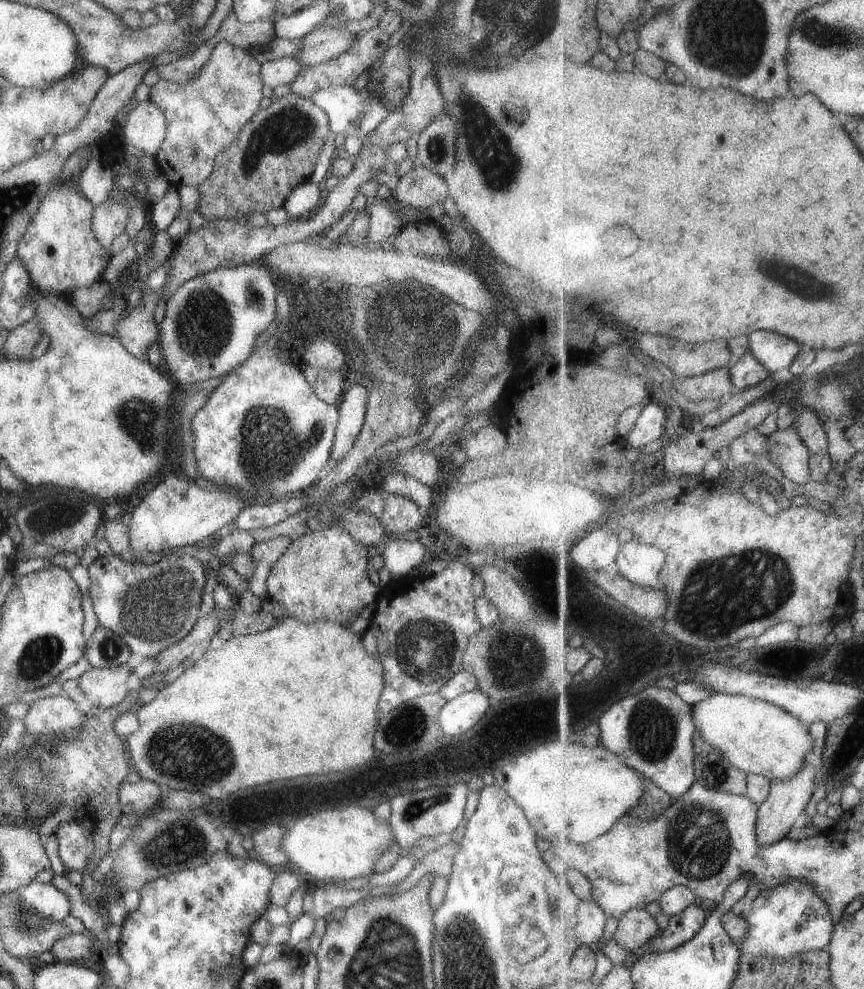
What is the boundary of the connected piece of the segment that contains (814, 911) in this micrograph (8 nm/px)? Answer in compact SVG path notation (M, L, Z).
M799 880L783 882L769 892L760 892L743 918L749 924L749 932L741 942L742 954L768 959L789 958L813 950L825 950L833 940L836 927L826 900L813 886Z

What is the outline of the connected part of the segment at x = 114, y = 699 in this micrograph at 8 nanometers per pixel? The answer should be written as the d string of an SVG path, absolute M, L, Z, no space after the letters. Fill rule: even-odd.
M126 662L115 668L91 668L76 679L76 686L96 712L110 708L123 699L130 673Z

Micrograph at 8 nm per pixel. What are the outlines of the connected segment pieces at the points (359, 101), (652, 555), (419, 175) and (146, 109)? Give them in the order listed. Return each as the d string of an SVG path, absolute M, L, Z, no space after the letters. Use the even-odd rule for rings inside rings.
M325 86L325 88L317 88L313 90L307 99L317 108L327 112L329 118L328 130L338 134L356 135L363 139L367 132L372 132L381 120L385 120L389 115L389 110L385 103L379 102L373 98L367 90L355 90L354 86ZM355 122L359 122L359 128L355 126Z
M634 538L625 546L625 552L619 554L617 564L621 568L621 574L631 582L641 586L657 586L657 574L665 564L665 552L662 548Z
M415 164L409 172L398 178L392 196L396 204L419 211L443 203L446 192L445 180L439 174Z
M147 99L128 112L121 130L122 147L132 146L154 156L165 137L166 126L159 108Z

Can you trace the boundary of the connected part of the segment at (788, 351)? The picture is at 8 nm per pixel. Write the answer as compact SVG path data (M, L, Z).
M753 332L748 349L771 374L787 373L795 358L799 357L802 344L777 332Z

